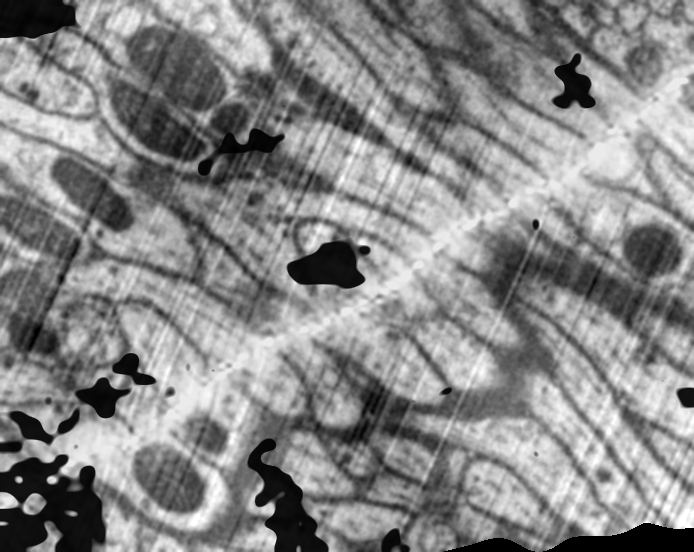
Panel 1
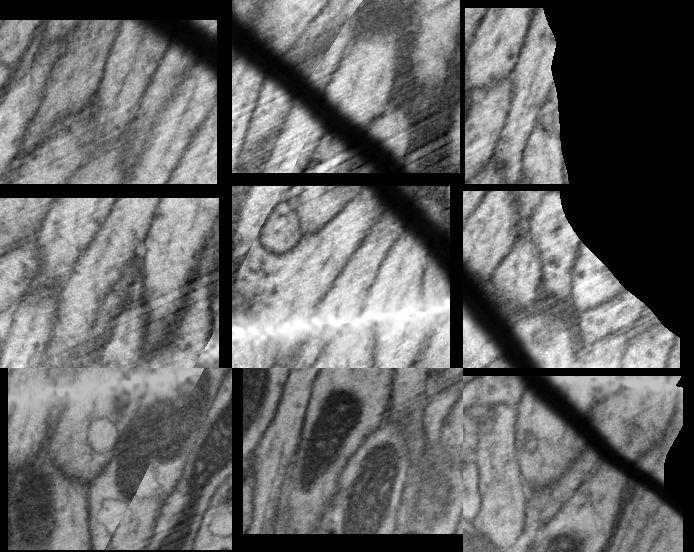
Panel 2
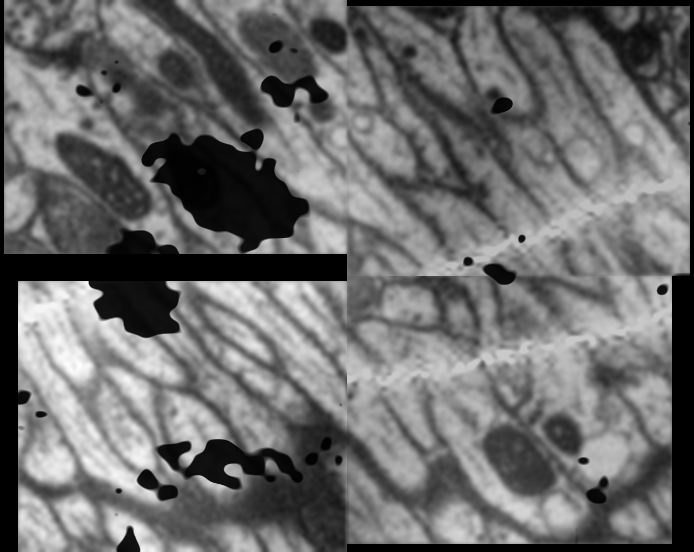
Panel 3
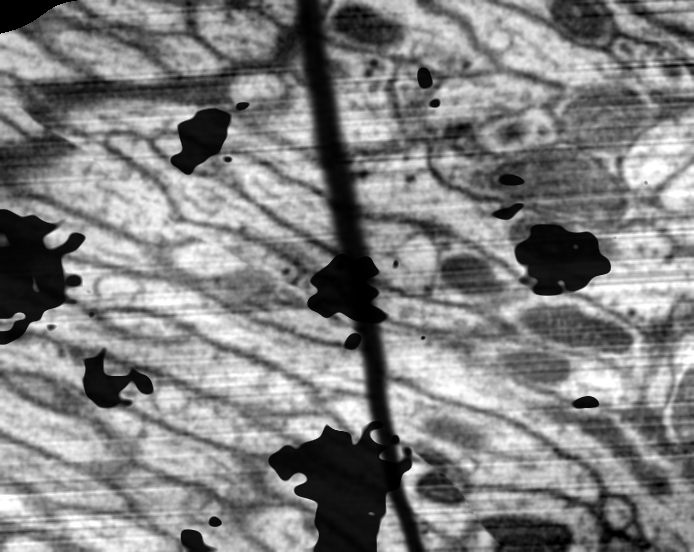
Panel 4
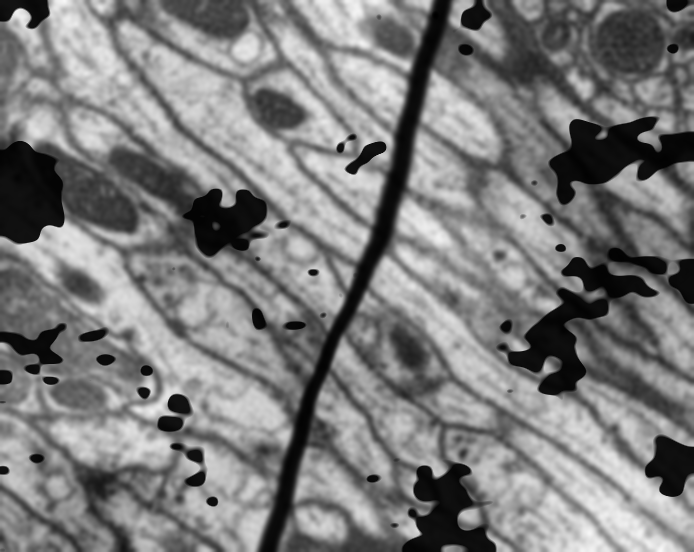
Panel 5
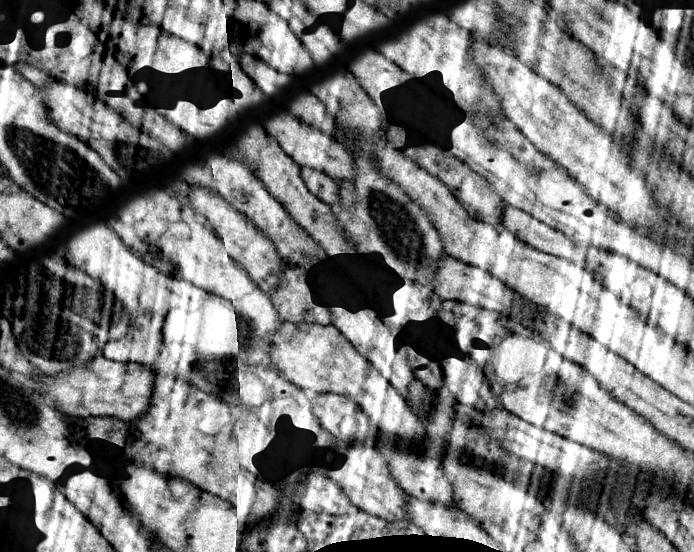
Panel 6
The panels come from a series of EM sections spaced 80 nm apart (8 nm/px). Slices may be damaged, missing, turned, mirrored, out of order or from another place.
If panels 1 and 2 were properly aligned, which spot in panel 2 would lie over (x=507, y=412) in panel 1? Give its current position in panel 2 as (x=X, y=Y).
(x=399, y=51)

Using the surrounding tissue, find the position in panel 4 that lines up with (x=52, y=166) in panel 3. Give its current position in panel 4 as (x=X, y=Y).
(x=622, y=227)

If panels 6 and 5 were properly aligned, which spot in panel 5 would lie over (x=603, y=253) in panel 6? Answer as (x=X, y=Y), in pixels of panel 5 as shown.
(x=613, y=394)

